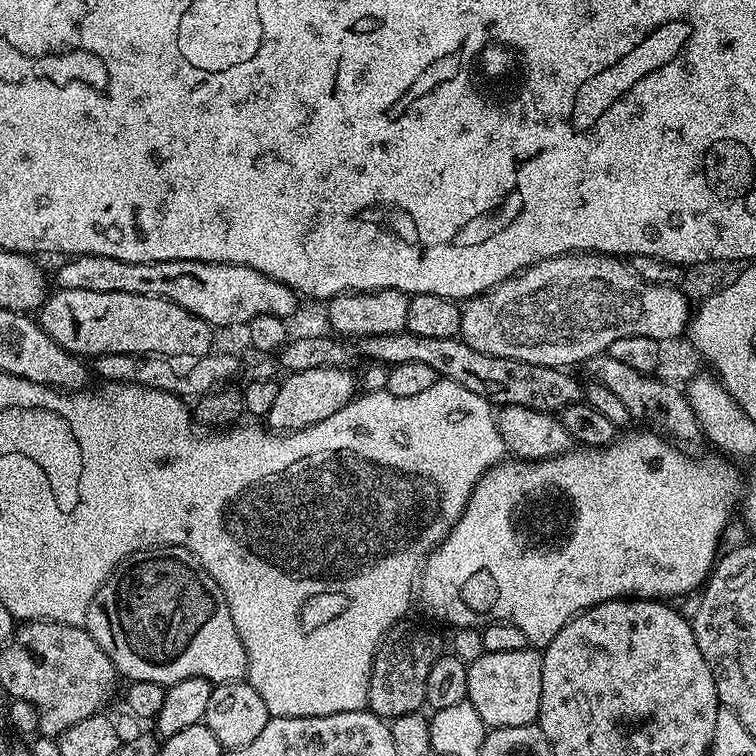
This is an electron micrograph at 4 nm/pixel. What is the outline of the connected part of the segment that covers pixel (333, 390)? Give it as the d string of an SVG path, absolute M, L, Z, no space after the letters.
M351 367L319 368L318 370L298 370L288 372L285 380L279 381L280 389L274 398L274 406L270 406L266 424L277 434L300 432L304 428L314 426L330 414L338 414L342 406L355 400L358 395L358 376L352 373Z

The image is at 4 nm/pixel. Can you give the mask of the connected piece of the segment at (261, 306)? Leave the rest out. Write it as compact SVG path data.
M77 256L63 261L56 274L59 289L93 290L98 293L142 294L162 298L182 306L202 318L213 329L248 324L259 316L287 318L299 308L302 300L293 288L258 270L237 264L207 264L189 260L170 262L122 262L105 256Z

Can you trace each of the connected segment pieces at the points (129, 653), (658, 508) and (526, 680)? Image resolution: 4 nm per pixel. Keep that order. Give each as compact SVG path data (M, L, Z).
M162 548L123 560L109 574L98 594L94 594L84 624L94 642L102 646L117 673L121 677L128 676L129 681L171 686L186 678L202 678L215 686L244 680L248 674L246 650L242 638L238 638L238 630L234 630L234 618L230 618L230 606L226 606L218 582L210 578L195 554L184 548Z
M633 430L625 431L625 436L620 436L617 440L613 439L604 447L581 447L581 452L577 450L569 450L563 452L561 456L551 456L545 460L521 460L519 458L508 458L499 464L492 465L488 472L480 479L472 491L472 498L468 501L468 509L460 516L460 520L453 528L441 544L437 544L428 559L425 560L422 569L422 575L418 581L418 600L428 607L428 612L432 616L437 616L444 624L452 624L453 629L457 628L480 628L486 624L497 624L498 622L506 622L518 626L518 630L522 630L522 634L526 634L529 645L532 646L547 646L554 638L554 634L558 634L558 630L562 630L562 626L566 626L566 622L570 622L575 616L580 616L586 610L590 610L594 606L598 606L602 602L610 602L621 598L672 598L668 596L684 596L687 592L695 593L707 581L712 574L712 569L718 559L718 553L721 551L720 539L724 536L724 531L728 528L728 519L732 516L732 511L736 508L736 503L740 500L740 491L743 490L744 484L740 481L740 472L735 463L731 459L725 458L720 454L712 454L714 456L687 456L683 447L672 443L671 439L665 438L659 431L656 430L640 430L644 432L632 432Z
M529 646L522 650L510 650L510 654L494 654L485 652L482 658L478 658L473 664L468 665L467 700L478 710L478 718L489 729L505 728L506 726L526 726L537 723L540 715L540 703L542 702L542 662L543 655L535 647Z

